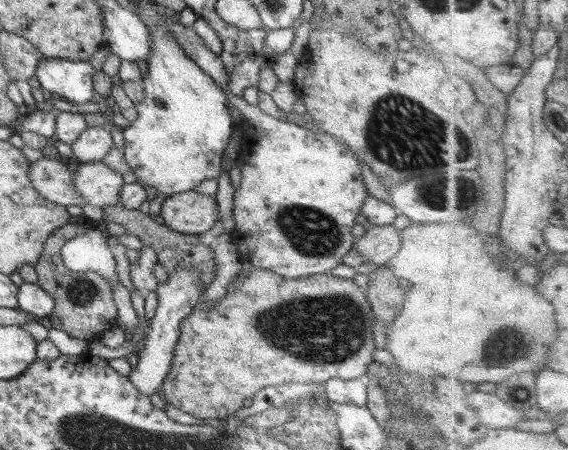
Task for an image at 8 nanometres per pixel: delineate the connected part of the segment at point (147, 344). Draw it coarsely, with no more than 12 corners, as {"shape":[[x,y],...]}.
{"shape":[[196,269],[159,283],[128,379],[150,396],[171,370],[180,323],[200,303]]}

